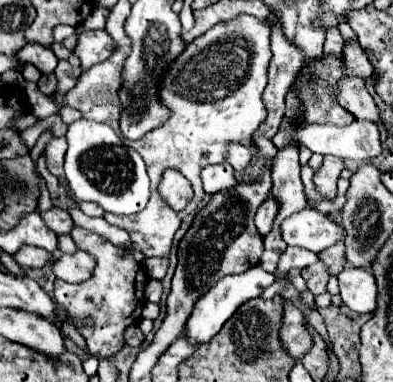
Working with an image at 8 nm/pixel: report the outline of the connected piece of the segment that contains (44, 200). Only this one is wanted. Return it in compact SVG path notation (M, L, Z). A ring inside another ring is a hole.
M40 176L40 189L41 189L41 196L38 200L37 206L37 210L39 213L47 211L53 206L45 180L41 176Z

